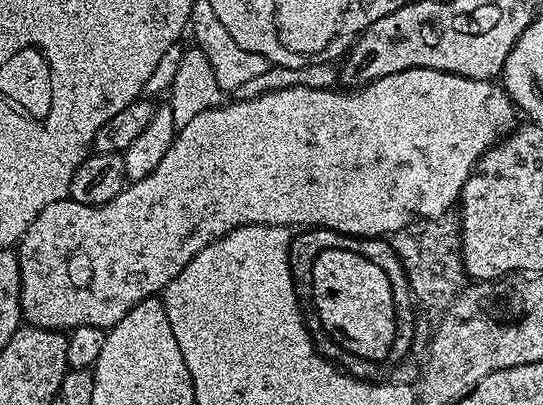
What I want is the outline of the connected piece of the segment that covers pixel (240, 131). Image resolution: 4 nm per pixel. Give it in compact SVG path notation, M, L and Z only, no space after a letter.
M407 69L394 75L379 77L369 85L344 91L348 93L338 92L335 88L314 90L306 86L294 86L286 90L270 91L248 101L232 99L228 106L225 104L223 107L202 111L186 126L180 127L175 139L170 143L170 151L162 155L162 163L158 163L158 167L154 167L154 171L150 171L146 179L125 184L122 192L110 199L110 203L83 205L71 199L50 203L50 207L46 207L32 220L18 242L20 307L23 320L40 329L57 331L71 331L80 325L93 325L105 331L110 330L135 305L141 304L145 299L155 298L152 297L155 293L156 296L163 294L164 288L184 270L186 263L190 263L194 255L198 255L198 251L202 251L202 247L243 225L324 226L350 236L383 238L398 232L403 225L425 217L441 217L459 202L462 187L480 156L491 145L495 145L501 135L511 133L518 121L518 110L508 98L503 84L470 79L446 71Z

